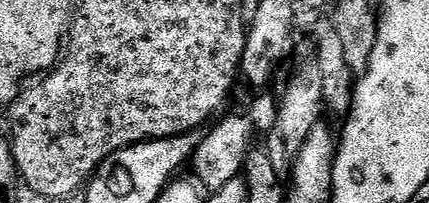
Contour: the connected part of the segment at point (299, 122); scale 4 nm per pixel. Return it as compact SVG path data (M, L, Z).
M311 51L298 56L295 57L296 69L293 70L292 77L289 78L284 93L279 93L278 96L280 105L278 118L274 122L272 131L266 136L268 157L274 170L282 178L291 177L294 166L298 162L298 154L302 154L302 146L305 145L310 130L314 130L314 126L321 123L323 116L320 115L325 115L326 112L322 94L322 74L316 64L316 57Z

